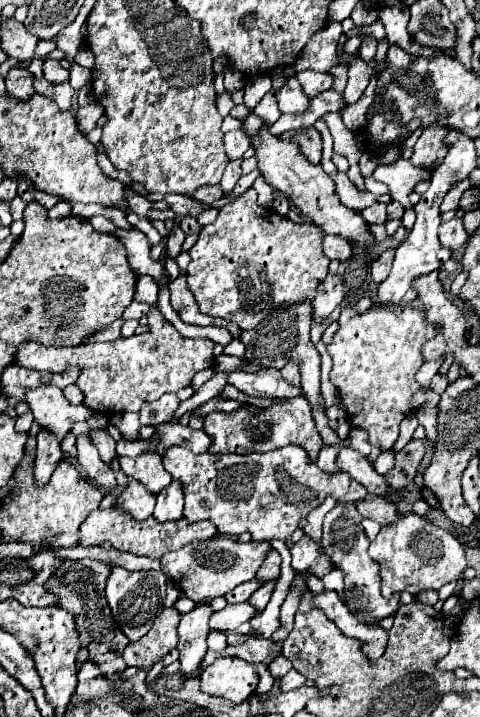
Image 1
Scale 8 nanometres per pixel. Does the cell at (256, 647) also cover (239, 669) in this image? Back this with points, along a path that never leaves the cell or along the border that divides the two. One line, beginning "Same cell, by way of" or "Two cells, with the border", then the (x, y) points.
Two cells, with the border (203, 669), (210, 666), (217, 658), (229, 656), (236, 656), (254, 664)

